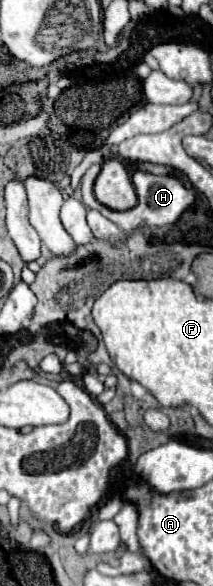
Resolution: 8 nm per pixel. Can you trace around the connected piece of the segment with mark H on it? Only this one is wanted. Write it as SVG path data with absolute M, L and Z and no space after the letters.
M93 163L87 173L81 179L81 193L83 193L83 203L87 205L87 209L95 209L101 215L105 215L109 221L113 221L119 229L123 229L125 233L133 233L135 229L141 229L143 225L151 225L151 227L169 227L173 225L193 203L195 203L195 191L187 185L183 185L179 179L169 177L169 175L151 175L151 173L143 173L143 171L135 171L133 173L133 185L139 197L137 207L129 209L129 211L111 211L105 205L101 205L95 195L93 195L93 183L95 177L99 173L101 165Z

